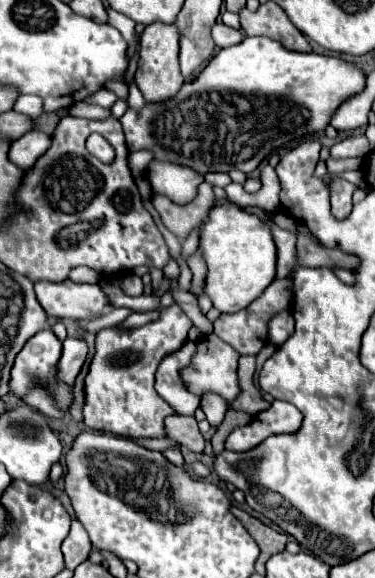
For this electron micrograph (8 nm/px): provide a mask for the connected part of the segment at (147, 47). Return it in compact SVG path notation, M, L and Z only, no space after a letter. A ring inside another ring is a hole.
M153 22L145 28L141 34L141 50L139 50L139 70L135 72L135 80L139 90L143 92L143 98L147 102L163 102L181 88L185 78L181 76L181 66L179 66L179 32L177 24L161 24Z

